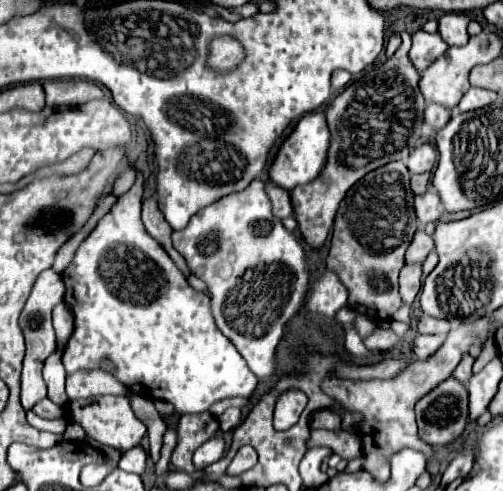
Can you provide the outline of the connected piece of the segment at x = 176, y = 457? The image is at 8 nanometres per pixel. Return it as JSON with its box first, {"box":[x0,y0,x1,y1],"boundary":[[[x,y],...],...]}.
{"box":[170,411,220,475],"boundary":[[[208,411],[198,413],[198,415],[182,415],[176,425],[178,443],[172,451],[172,459],[170,459],[172,467],[180,469],[188,475],[198,473],[200,469],[192,463],[192,453],[202,441],[214,437],[218,429],[220,429],[218,419]]]}

